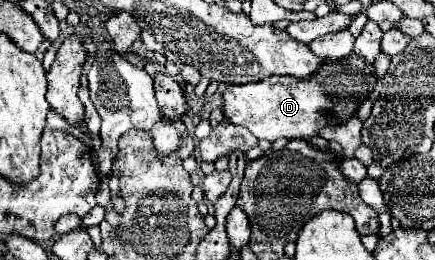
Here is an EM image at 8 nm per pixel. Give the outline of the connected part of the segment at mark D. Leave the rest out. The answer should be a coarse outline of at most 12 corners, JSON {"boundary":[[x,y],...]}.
{"boundary":[[349,54],[305,80],[229,86],[223,112],[257,138],[309,140],[353,118],[375,64]]}

